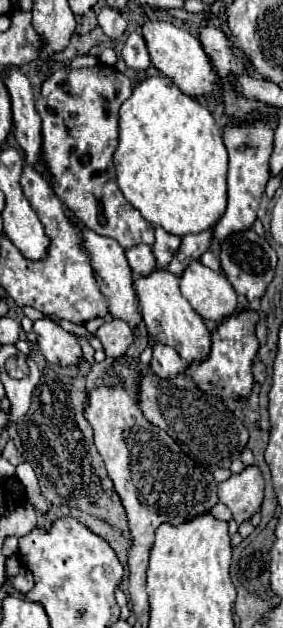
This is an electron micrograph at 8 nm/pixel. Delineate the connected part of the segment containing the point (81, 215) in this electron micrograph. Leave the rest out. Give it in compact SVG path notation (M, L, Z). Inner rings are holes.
M114 66L68 68L52 72L40 86L36 112L42 118L40 160L50 172L52 190L80 224L116 240L124 250L154 244L154 226L122 196L112 164L118 146L118 110L130 98L132 82Z

